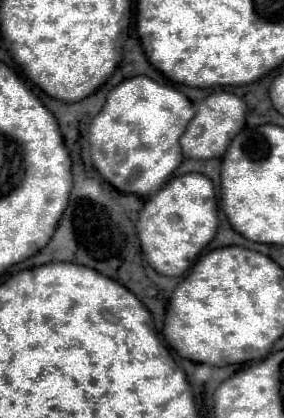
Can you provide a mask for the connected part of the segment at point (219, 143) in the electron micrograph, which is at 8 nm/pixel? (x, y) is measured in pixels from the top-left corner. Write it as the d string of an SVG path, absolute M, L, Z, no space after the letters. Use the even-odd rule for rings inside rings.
M227 91L213 93L205 97L197 105L195 117L189 121L187 131L181 135L181 147L183 155L191 159L211 159L211 157L221 157L227 151L227 145L231 139L245 127L245 103Z

